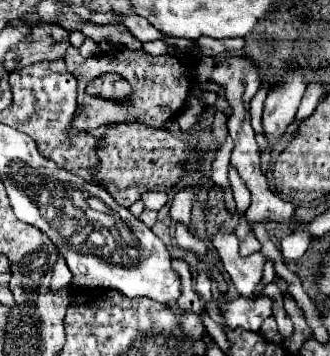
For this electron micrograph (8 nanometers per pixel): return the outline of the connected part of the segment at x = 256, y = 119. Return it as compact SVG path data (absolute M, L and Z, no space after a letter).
M263 88L263 90L253 98L253 102L251 102L251 126L253 126L253 130L257 130L257 132L263 128L263 126L261 126L261 112L263 112L265 94L267 94L267 90Z

